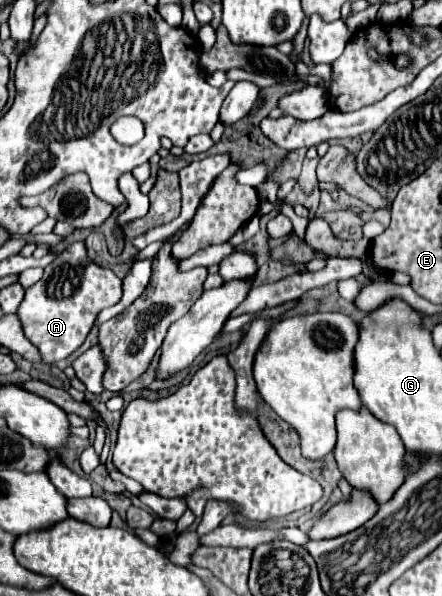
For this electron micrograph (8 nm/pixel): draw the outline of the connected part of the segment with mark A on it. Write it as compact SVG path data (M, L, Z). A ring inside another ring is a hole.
M72 242L46 268L42 280L26 290L18 318L26 338L40 350L42 362L52 364L68 358L86 340L100 310L122 298L122 280L104 266L90 260L84 242Z

